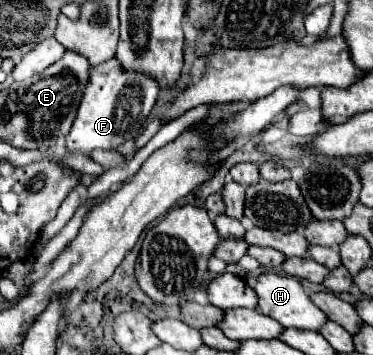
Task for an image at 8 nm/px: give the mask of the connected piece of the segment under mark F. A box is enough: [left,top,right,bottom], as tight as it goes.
[66,58,160,154]

